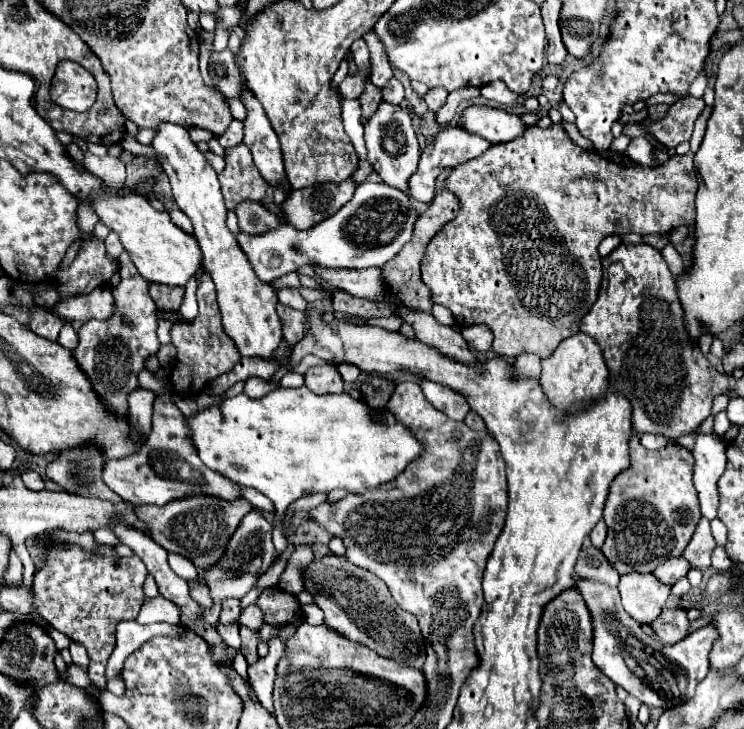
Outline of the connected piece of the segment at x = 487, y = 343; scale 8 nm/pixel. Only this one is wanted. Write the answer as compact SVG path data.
M468 326L468 328L462 328L462 336L464 336L464 340L472 348L476 348L480 352L488 352L492 348L494 336L492 336L492 330L488 330L488 326Z

